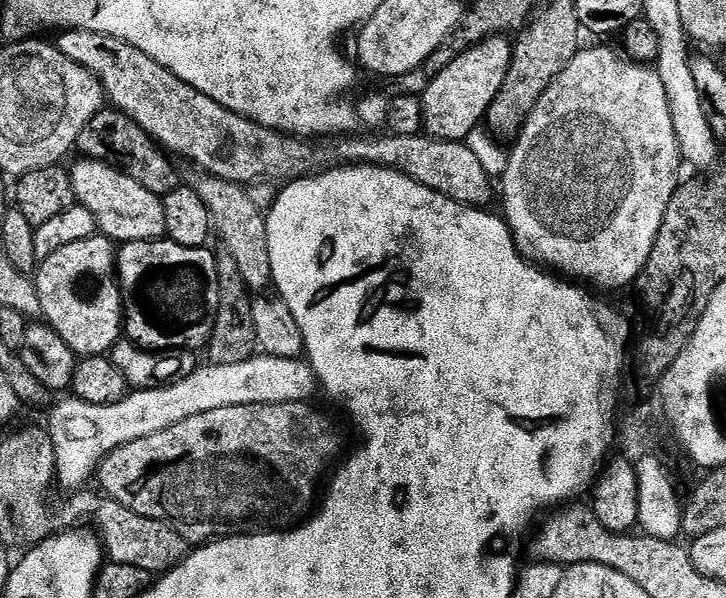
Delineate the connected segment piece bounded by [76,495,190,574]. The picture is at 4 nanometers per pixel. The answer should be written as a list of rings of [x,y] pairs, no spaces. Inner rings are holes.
[[[97,496],[82,497],[76,504],[76,512],[80,516],[92,516],[98,539],[111,563],[125,563],[126,566],[136,566],[139,570],[163,574],[172,571],[188,555],[190,545],[168,523],[140,517],[116,500]]]

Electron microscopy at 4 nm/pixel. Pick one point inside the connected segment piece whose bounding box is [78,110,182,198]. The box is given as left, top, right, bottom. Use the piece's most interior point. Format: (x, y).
(148, 165)

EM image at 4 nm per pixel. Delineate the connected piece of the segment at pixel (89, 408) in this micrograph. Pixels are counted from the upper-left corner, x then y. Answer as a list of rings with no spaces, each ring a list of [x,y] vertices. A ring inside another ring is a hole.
[[[257,354],[246,362],[234,364],[205,363],[198,366],[190,378],[178,382],[174,386],[166,386],[158,390],[132,390],[122,398],[122,402],[114,402],[110,406],[94,406],[90,402],[82,402],[75,398],[64,398],[61,404],[55,405],[47,413],[46,420],[56,420],[60,416],[60,430],[64,440],[80,442],[80,452],[86,450],[98,463],[103,464],[114,450],[126,446],[130,442],[138,442],[138,438],[150,438],[150,434],[158,434],[178,422],[186,422],[194,414],[206,414],[210,410],[222,410],[226,406],[250,406],[251,404],[298,404],[311,401],[314,377],[312,369],[303,359],[290,360]]]

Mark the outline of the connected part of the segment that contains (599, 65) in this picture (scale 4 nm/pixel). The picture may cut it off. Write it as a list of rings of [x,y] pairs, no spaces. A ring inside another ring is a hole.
[[[587,48],[576,53],[570,66],[566,66],[566,70],[562,70],[562,74],[558,74],[556,81],[548,87],[546,94],[542,94],[539,108],[530,114],[520,135],[511,145],[508,168],[502,177],[502,183],[504,183],[502,215],[508,222],[512,239],[516,241],[521,256],[533,265],[543,266],[572,282],[593,284],[593,286],[588,285],[593,289],[624,288],[627,284],[635,285],[639,281],[640,274],[650,258],[650,250],[654,250],[654,242],[658,238],[658,230],[662,230],[662,222],[666,218],[670,198],[676,193],[678,187],[676,171],[679,170],[680,164],[682,165],[682,157],[680,145],[677,144],[674,134],[670,106],[667,105],[666,90],[655,67],[633,62],[621,55],[619,51],[616,53],[608,48]]]

